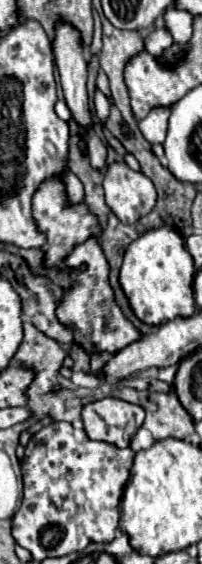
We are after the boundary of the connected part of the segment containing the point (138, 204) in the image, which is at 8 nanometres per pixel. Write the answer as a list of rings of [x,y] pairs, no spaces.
[[[124,161],[108,165],[104,191],[108,207],[122,223],[136,223],[156,203],[154,183],[142,171],[130,169]]]

